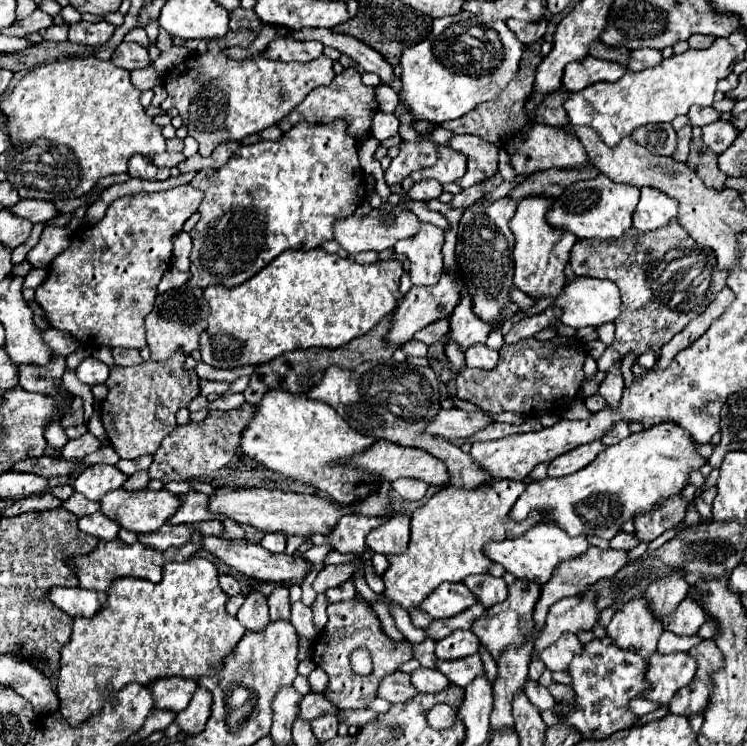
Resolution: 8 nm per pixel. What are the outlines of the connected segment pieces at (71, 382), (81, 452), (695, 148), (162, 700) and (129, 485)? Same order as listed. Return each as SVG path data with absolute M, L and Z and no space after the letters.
M66 369L63 377L62 383L65 389L71 394L76 394L83 399L84 405L84 424L88 425L90 418L94 412L94 396L91 392L91 387L87 384L82 383L76 377L75 371L71 371L70 369Z
M85 433L79 439L71 439L65 447L61 447L61 457L63 459L81 459L93 451L97 451L101 447L101 441L97 437L93 437L91 433Z
M699 139L691 141L689 165L707 187L717 189L717 191L725 189L725 179L727 177L717 169L717 155L713 151L707 151Z
M183 677L157 679L151 685L151 693L155 695L155 707L163 711L173 711L173 713L183 711L189 705L195 689L197 689L197 683L193 679L183 679Z
M139 471L139 473L133 473L131 477L127 477L127 481L123 483L123 489L125 489L125 491L145 489L147 483L149 483L149 475L147 475L147 471Z

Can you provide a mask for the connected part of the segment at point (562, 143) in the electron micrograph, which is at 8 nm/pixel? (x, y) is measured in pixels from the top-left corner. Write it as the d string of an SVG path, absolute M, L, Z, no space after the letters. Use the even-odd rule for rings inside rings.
M535 123L523 139L519 139L519 135L515 135L507 145L507 151L511 155L511 165L517 171L517 175L531 175L537 171L547 171L547 169L581 169L581 167L589 167L589 157L587 151L583 149L579 137L575 133L563 133L561 129L549 127L549 125L541 125Z

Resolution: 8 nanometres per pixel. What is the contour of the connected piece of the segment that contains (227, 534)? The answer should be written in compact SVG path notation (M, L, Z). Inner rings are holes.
M223 519L223 525L225 525L225 531L223 531L223 537L225 541L245 541L245 531L241 525L237 525L233 519Z

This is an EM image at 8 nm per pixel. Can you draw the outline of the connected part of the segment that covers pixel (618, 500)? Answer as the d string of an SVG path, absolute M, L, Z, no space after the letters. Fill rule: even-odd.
M659 423L655 427L643 429L641 433L631 433L627 439L619 441L617 445L609 445L587 467L583 467L583 471L559 479L547 477L543 481L529 483L527 489L521 493L521 497L515 501L509 519L519 523L531 511L539 511L543 521L555 523L559 529L567 531L569 535L587 533L603 539L613 539L625 519L631 519L637 511L651 511L665 497L679 493L687 485L687 473L691 469L699 469L703 463L707 461L695 453L695 441L691 439L691 435L687 435L687 431L683 431L675 423Z

